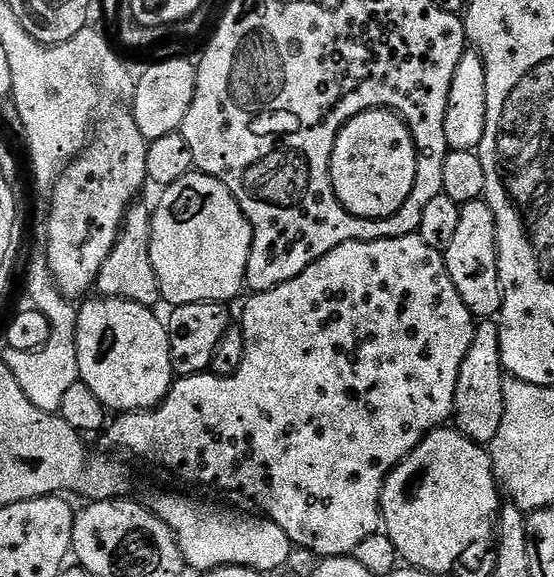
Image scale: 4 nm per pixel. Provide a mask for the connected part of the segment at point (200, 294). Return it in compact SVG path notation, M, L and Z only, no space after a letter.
M201 172L185 174L176 184L165 187L161 191L162 199L152 210L152 268L156 268L156 276L162 293L161 301L170 302L171 307L197 302L221 302L230 304L246 286L246 269L248 256L254 239L254 229L244 216L240 204L228 192L228 188L220 180Z

